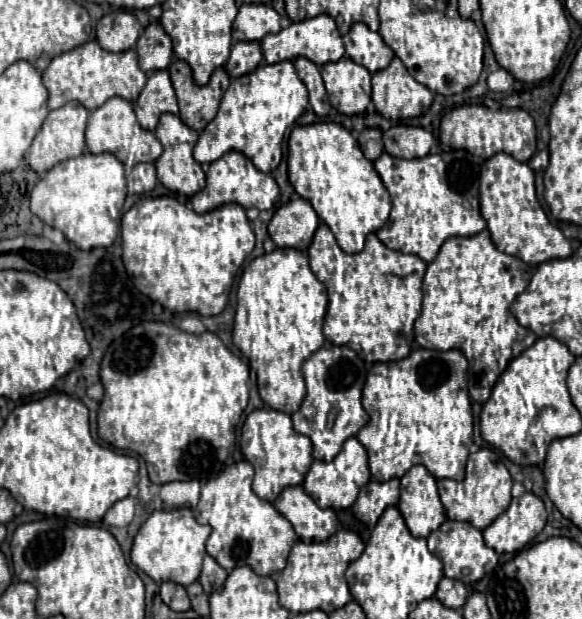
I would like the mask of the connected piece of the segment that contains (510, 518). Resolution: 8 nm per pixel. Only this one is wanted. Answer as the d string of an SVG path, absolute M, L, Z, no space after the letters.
M523 493L483 531L483 539L497 553L517 553L541 533L545 521L543 501L533 493Z

